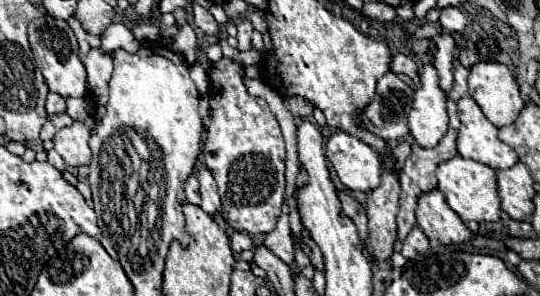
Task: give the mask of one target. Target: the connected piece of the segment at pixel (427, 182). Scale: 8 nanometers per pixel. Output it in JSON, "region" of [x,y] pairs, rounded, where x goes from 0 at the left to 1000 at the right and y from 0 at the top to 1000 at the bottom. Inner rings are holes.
{"region":[[[828,341],[831,361],[831,443],[828,456],[802,497],[802,503],[783,503],[776,490],[761,490],[761,524],[750,537],[746,578],[739,591],[743,611],[743,666],[739,666],[739,726],[735,726],[735,760],[739,760],[739,814],[746,814],[754,801],[754,787],[769,767],[769,679],[776,666],[776,652],[791,645],[791,639],[806,639],[809,632],[809,598],[806,598],[806,571],[813,557],[813,544],[828,544],[835,530],[846,524],[846,497],[843,497],[843,470],[846,470],[846,443],[850,443],[850,389],[846,389],[846,355],[843,341]]]}

